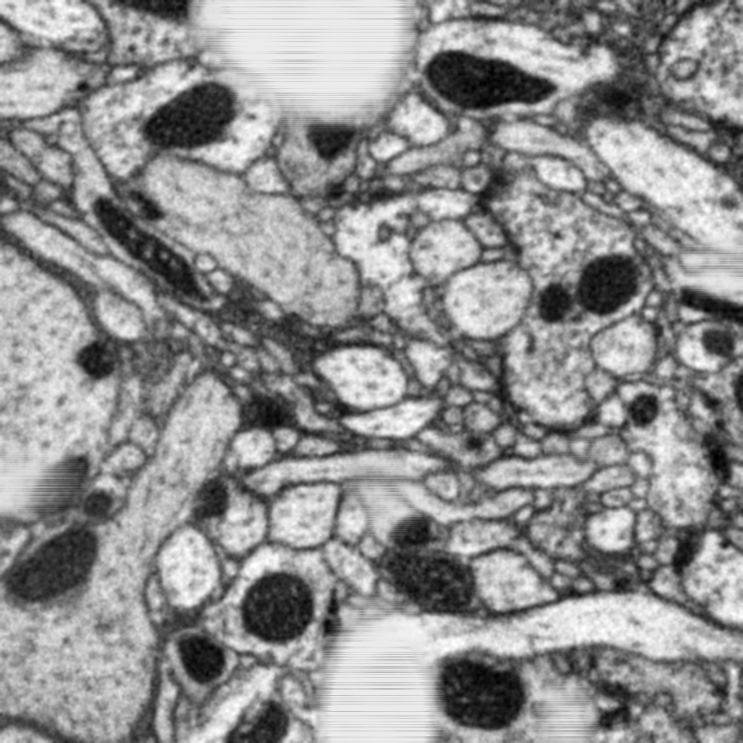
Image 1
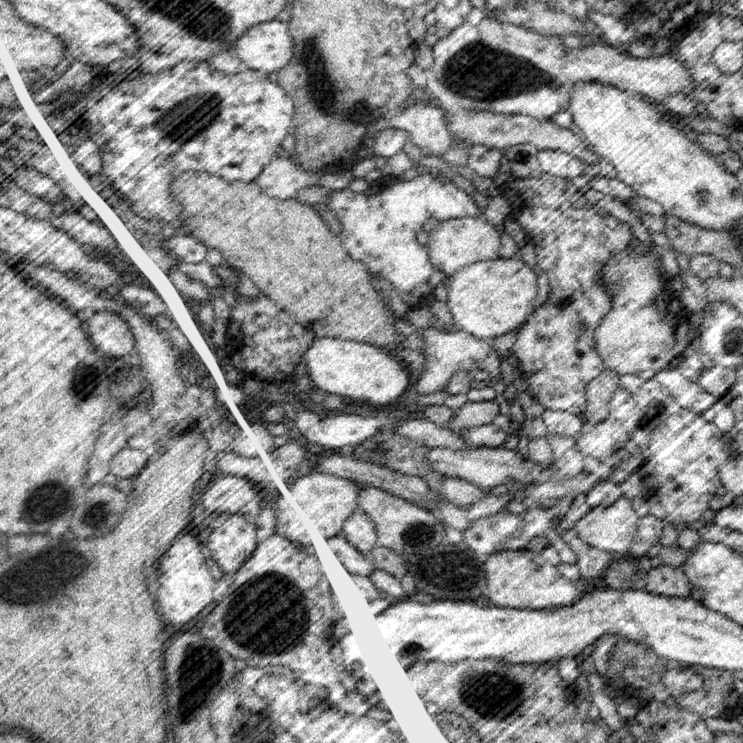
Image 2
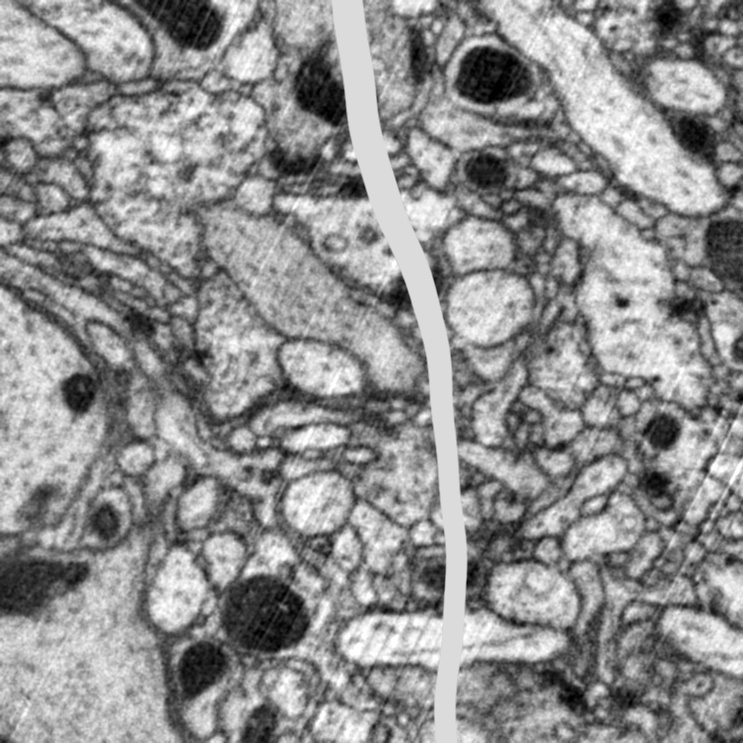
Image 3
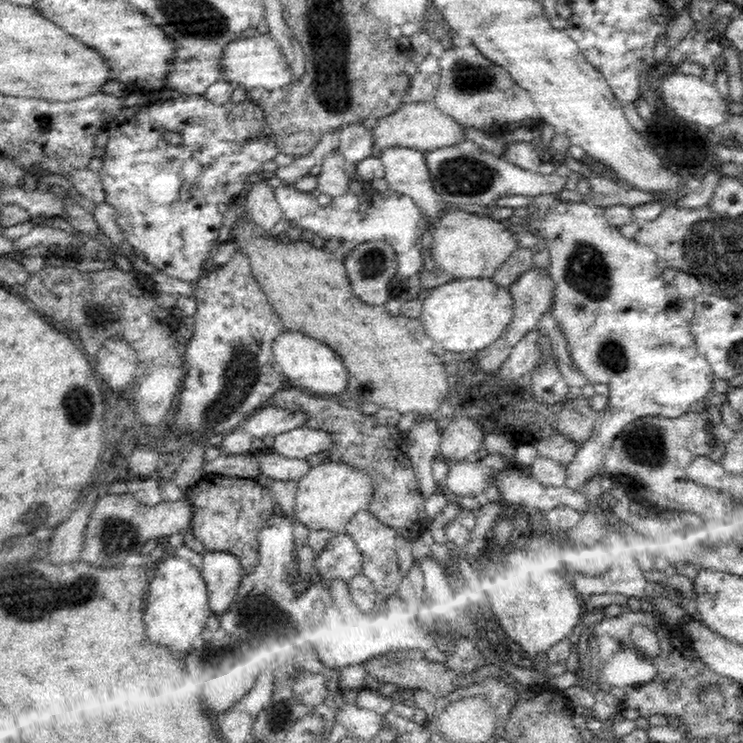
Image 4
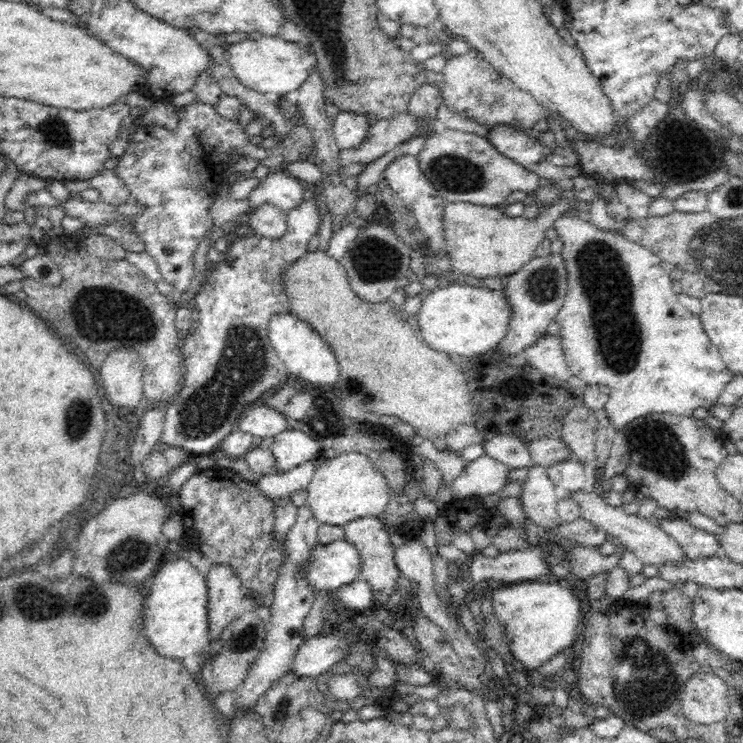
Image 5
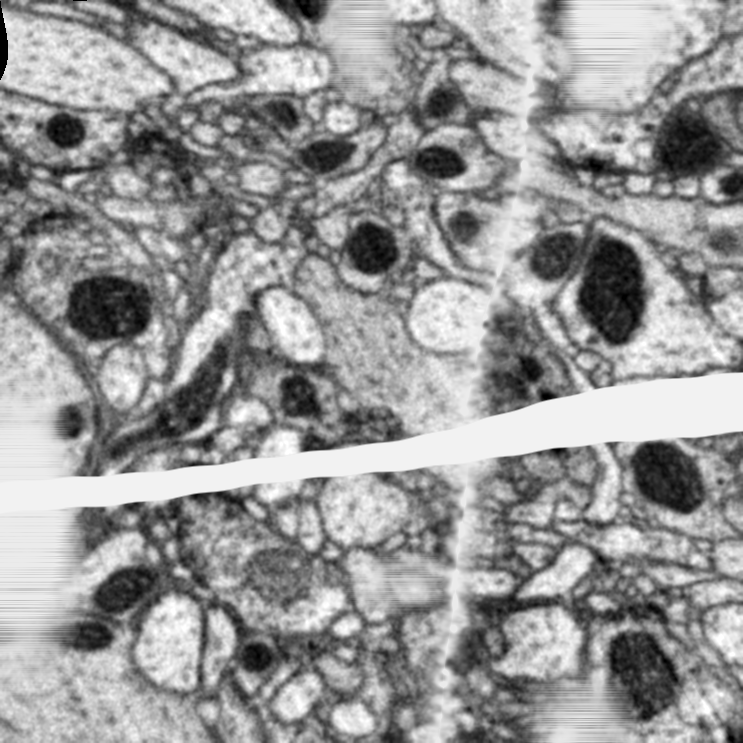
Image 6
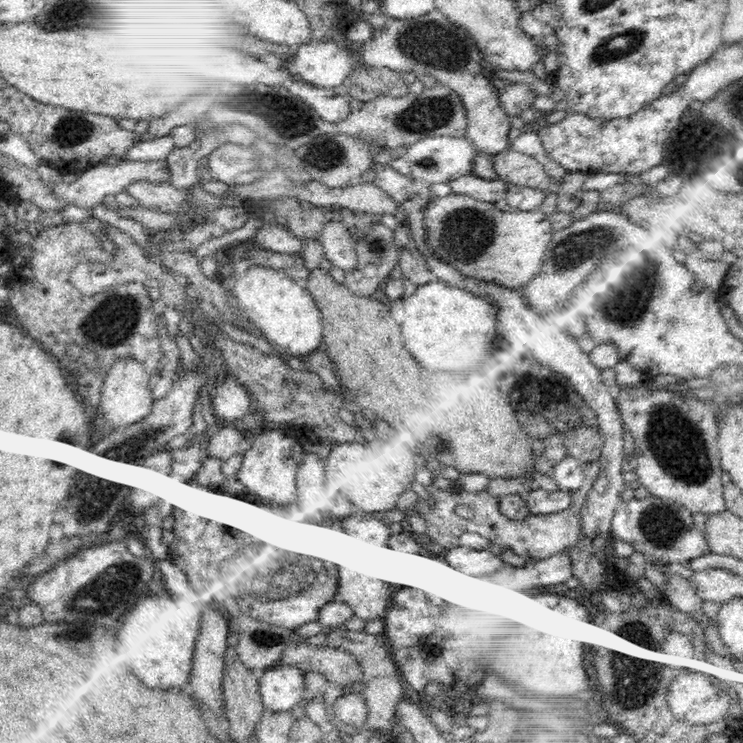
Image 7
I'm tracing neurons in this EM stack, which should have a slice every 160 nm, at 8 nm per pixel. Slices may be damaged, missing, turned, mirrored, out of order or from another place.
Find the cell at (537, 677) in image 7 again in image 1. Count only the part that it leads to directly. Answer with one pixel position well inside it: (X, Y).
(505, 581)

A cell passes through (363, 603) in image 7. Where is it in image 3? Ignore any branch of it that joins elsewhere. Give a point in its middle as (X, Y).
(387, 549)

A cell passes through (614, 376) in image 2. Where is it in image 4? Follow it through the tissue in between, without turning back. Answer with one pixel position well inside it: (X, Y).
(577, 421)

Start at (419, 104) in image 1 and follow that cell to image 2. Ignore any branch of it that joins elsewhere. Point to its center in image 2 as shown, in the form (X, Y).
(423, 122)

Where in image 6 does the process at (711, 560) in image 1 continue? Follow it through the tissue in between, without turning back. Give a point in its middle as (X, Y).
(742, 634)

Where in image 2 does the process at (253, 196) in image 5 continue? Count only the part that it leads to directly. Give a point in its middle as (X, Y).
(382, 226)

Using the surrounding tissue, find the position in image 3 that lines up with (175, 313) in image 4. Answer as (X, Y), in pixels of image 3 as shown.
(164, 314)

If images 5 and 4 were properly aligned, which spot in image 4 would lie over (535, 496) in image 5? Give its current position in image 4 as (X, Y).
(530, 498)

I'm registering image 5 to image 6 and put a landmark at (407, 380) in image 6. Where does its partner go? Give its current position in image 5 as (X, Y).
(410, 389)

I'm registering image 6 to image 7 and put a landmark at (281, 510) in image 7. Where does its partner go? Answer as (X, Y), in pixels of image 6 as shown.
(282, 535)

